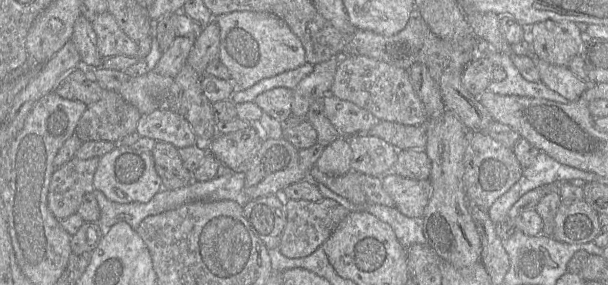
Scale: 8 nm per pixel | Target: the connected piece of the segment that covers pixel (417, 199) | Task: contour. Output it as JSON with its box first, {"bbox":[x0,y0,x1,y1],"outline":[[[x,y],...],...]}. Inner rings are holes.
{"bbox":[381,171,432,218],"outline":[[[392,171],[381,178],[383,188],[393,199],[397,210],[410,218],[423,218],[432,192],[430,179],[409,179]]]}

